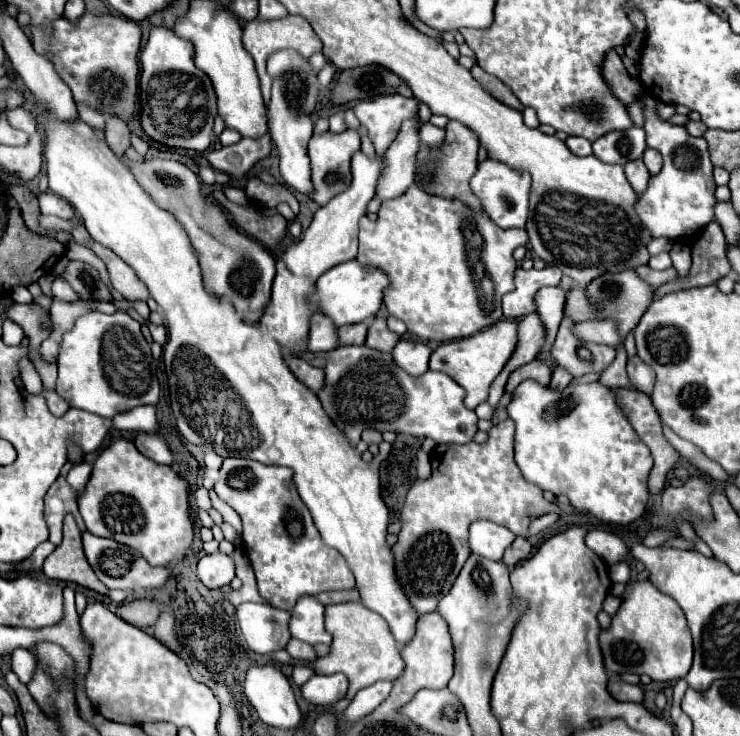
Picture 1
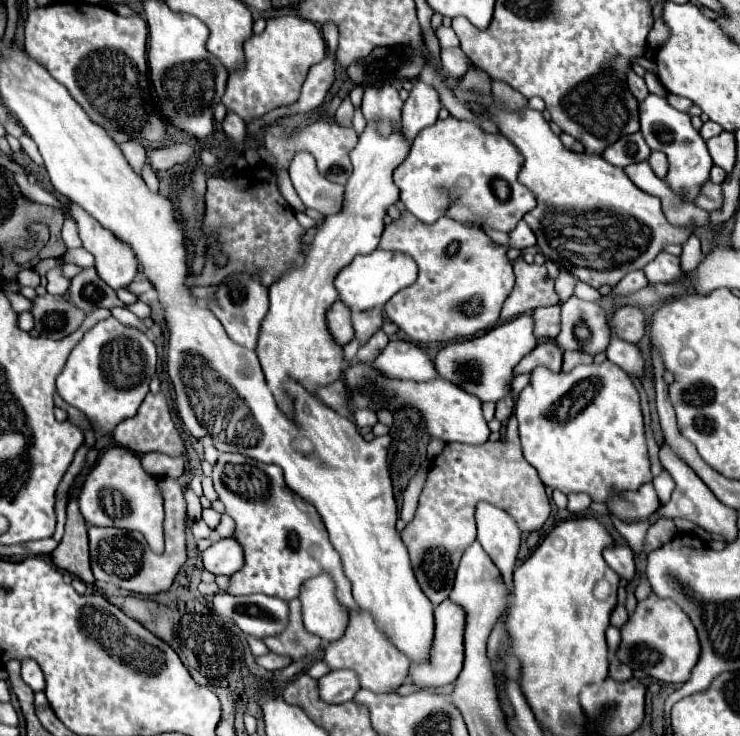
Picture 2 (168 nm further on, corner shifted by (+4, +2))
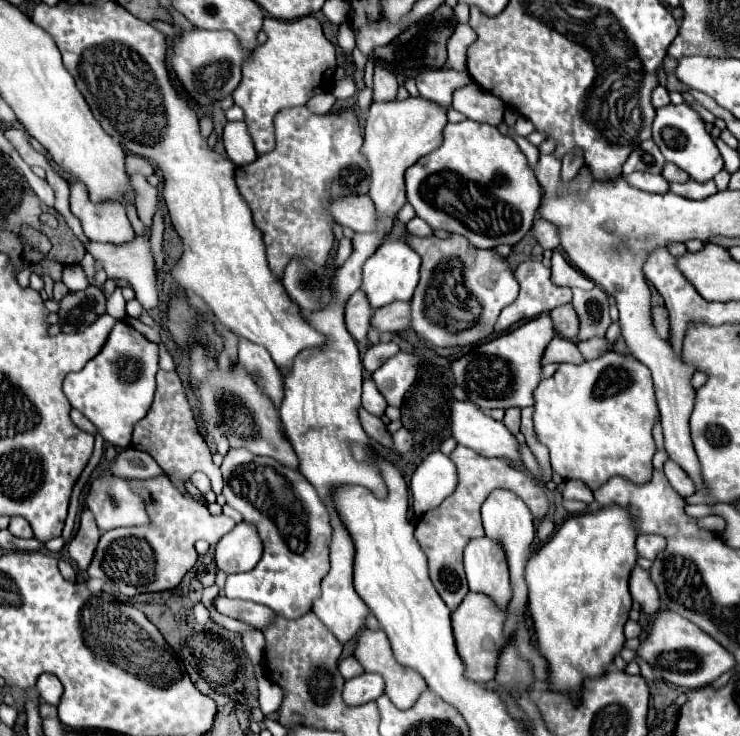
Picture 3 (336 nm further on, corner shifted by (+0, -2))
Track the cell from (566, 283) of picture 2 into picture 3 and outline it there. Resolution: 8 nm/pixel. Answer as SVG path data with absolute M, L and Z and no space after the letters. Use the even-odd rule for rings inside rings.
M553 251L553 257L551 257L551 279L555 285L577 285L579 289L593 289L595 283L589 281L583 273L579 273L573 265L569 265L569 261L559 253L559 251ZM563 281L579 281L579 283L563 283ZM589 281L589 283L585 283Z

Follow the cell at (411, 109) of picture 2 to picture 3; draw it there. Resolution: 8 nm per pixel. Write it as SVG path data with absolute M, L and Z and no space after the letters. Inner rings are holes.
M427 69L425 73L417 75L417 89L421 97L435 101L443 107L451 105L451 95L457 87L467 85L471 81L467 71L455 69Z

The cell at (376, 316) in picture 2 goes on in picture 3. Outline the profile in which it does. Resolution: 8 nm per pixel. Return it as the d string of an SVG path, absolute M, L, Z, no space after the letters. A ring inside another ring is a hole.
M391 303L385 307L375 309L373 313L373 327L389 333L407 331L409 325L409 303Z

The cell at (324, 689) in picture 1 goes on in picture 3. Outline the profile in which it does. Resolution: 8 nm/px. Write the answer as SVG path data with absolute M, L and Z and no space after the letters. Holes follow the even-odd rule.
M363 673L345 683L343 699L347 705L363 705L367 701L375 701L383 695L385 683L377 673Z

